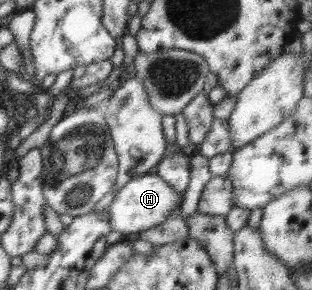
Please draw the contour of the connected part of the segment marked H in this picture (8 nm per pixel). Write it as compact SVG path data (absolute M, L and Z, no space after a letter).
M155 172L133 177L117 191L115 199L109 204L109 225L113 231L119 231L124 236L151 229L167 221L167 216L177 210L177 206L183 203L183 198L184 195L173 189Z

